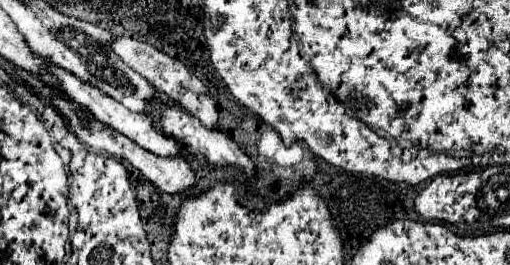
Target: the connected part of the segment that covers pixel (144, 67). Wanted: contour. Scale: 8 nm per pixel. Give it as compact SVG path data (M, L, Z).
M115 37L111 41L111 51L117 53L139 75L143 75L151 85L155 85L159 91L163 91L169 99L179 103L187 113L191 113L199 121L203 121L203 125L207 125L211 129L217 127L217 109L215 109L213 99L207 95L205 85L179 59L173 59L167 53L155 49L153 45L137 41L137 39L131 39L131 37Z

